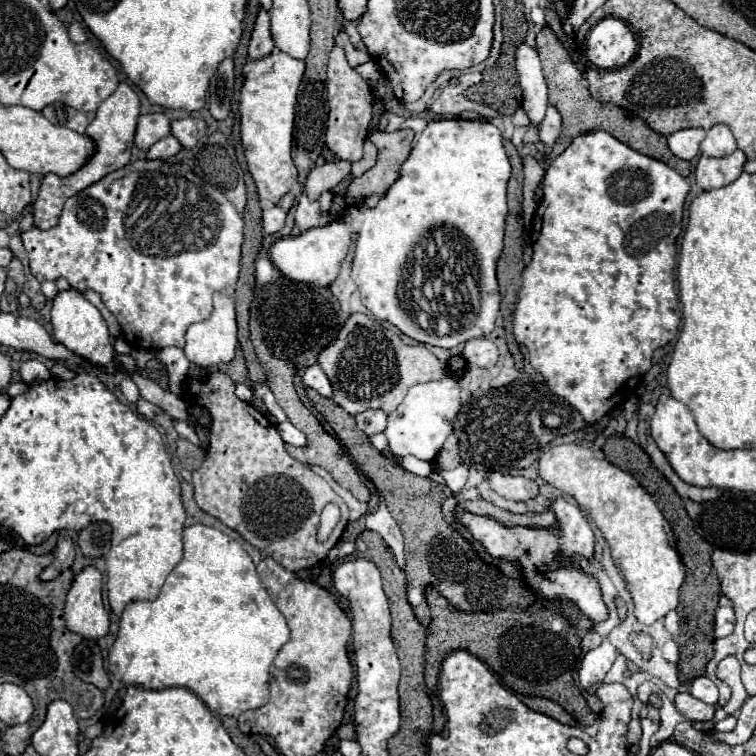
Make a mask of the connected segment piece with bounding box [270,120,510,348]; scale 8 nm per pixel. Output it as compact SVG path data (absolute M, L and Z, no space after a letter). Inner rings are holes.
M434 120L434 122L428 122L426 130L422 132L422 136L415 138L412 152L408 156L408 160L402 164L400 168L400 178L392 184L392 188L388 190L388 194L384 198L378 200L378 206L374 210L366 210L364 204L360 206L350 206L344 216L336 222L331 222L328 226L314 227L298 236L288 236L288 238L280 238L274 242L274 246L270 248L270 258L274 262L274 266L286 274L288 278L296 280L296 282L306 282L306 284L316 284L316 286L328 286L336 280L338 272L340 272L340 262L344 260L346 252L348 252L348 244L351 242L351 236L353 233L358 235L358 238L354 245L354 257L352 260L352 280L356 282L358 290L360 290L360 296L362 296L362 302L364 306L378 318L378 320L388 320L390 324L398 326L406 336L422 342L422 344L428 344L428 346L440 346L440 348L454 348L466 340L472 340L472 338L482 338L482 336L488 336L492 330L494 330L494 322L498 318L498 310L500 310L500 292L498 292L498 282L496 282L496 260L502 252L502 236L504 236L505 221L508 214L507 205L507 185L508 178L510 178L510 162L508 162L508 156L506 156L506 150L502 146L502 134L500 130L496 128L489 121L485 120ZM416 248L416 268L414 268L414 262L412 262L412 250ZM396 278L418 278L420 284L404 284L404 282L396 282ZM430 278L430 284L432 284L432 290L434 290L434 298L428 300L422 292L422 284Z

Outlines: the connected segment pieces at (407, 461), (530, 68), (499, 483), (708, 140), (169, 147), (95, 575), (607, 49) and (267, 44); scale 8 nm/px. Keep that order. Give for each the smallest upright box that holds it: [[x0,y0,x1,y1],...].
[[398,456,432,476],[516,44,548,126],[488,470,538,500],[700,124,736,158],[148,134,182,160],[64,566,110,640],[586,18,638,70],[248,8,274,60]]

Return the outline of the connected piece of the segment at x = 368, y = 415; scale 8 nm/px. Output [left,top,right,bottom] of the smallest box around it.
[356,410,386,434]

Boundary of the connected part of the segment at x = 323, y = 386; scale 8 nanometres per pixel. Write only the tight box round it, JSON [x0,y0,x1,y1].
[302,366,332,398]

